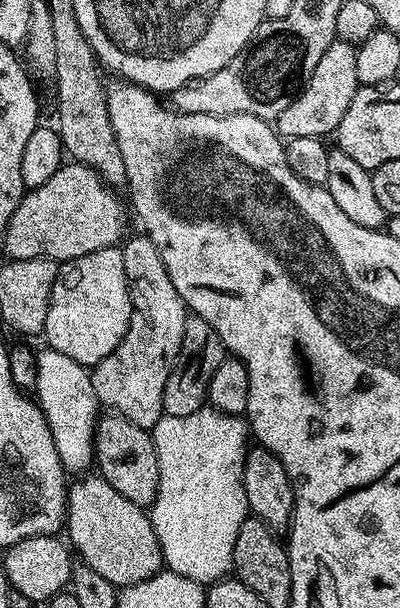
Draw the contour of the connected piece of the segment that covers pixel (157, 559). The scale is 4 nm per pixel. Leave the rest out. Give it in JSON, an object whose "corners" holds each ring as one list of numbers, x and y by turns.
{"corners":[[99,473,77,477,69,485,67,534,67,541,78,558,80,553,79,561,94,568,98,576,110,580,110,584,118,588,142,584,165,569,162,548,158,544,158,536,154,536,149,511,126,500,122,492,110,488,110,484]]}

